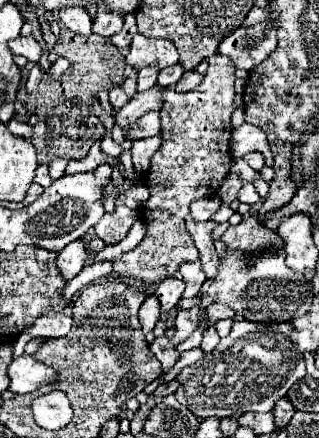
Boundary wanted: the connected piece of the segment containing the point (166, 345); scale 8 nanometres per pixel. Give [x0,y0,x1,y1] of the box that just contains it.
[151,336,179,372]

